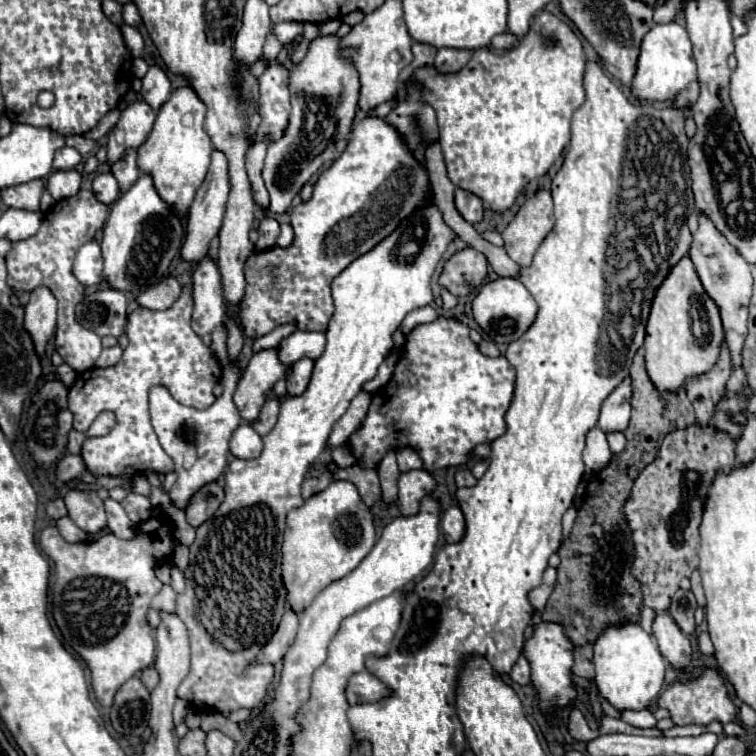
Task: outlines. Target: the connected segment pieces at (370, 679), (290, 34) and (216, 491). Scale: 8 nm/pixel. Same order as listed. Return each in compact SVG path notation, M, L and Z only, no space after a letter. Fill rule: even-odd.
M359 672L359 674L351 676L347 682L347 688L345 688L345 696L347 696L349 704L373 702L373 700L379 700L387 694L389 694L389 690L385 688L385 684L379 682L369 672Z
M275 24L273 26L273 34L281 42L289 42L289 40L295 40L297 36L303 34L303 26L301 24Z
M211 482L211 484L203 486L193 496L193 500L189 502L189 506L185 510L187 522L193 528L201 526L205 520L209 520L217 512L217 508L219 508L221 502L223 502L223 486L219 482Z

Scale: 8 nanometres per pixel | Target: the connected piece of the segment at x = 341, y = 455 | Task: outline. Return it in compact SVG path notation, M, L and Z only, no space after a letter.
M347 444L345 446L339 446L333 450L333 460L339 464L339 466L351 466L355 462L355 458L349 454L349 448Z

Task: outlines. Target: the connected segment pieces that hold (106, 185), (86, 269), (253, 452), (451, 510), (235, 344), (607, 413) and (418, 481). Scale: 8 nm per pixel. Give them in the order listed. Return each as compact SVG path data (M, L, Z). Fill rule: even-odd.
M99 174L93 180L93 192L97 196L99 202L103 204L113 204L119 198L119 186L117 180L113 178L113 174Z
M95 240L83 244L77 250L73 262L73 274L83 286L99 286L103 282L103 258Z
M241 422L231 436L231 454L235 458L257 458L261 450L263 450L261 436L249 424Z
M449 506L443 512L441 530L443 530L443 536L447 542L459 542L463 538L465 520L463 520L463 512L459 510L459 506Z
M233 320L227 322L227 330L229 330L229 340L227 340L229 356L231 356L231 360L235 360L243 346L243 332L241 332L241 328L237 328L237 324Z
M627 376L627 380L623 380L623 384L619 384L619 388L615 388L615 392L611 392L611 396L607 396L607 400L601 404L601 416L597 426L603 432L611 430L623 432L627 428L631 412L629 400L631 400L631 376Z
M409 470L399 476L399 498L397 506L403 516L415 516L419 512L419 504L423 496L433 494L437 482L427 470Z

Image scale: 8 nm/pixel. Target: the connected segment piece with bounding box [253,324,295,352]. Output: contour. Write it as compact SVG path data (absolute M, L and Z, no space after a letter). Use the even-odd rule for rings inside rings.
M283 324L279 328L275 328L273 332L269 332L267 336L261 336L253 342L253 352L261 352L267 348L275 348L283 338L287 338L289 334L295 332L295 324Z

